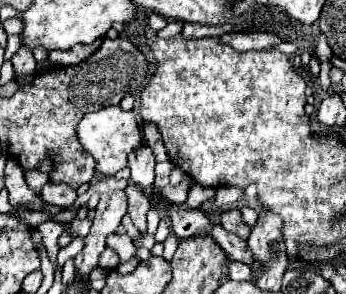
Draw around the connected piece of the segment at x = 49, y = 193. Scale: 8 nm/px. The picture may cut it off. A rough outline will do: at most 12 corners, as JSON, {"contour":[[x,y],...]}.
{"contour":[[46,183],[42,199],[68,209],[78,199],[72,187]]}

